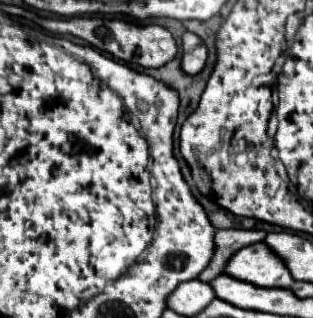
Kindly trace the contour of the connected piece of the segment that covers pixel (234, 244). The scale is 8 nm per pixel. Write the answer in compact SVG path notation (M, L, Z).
M216 230L216 254L212 256L212 262L202 270L202 274L198 276L198 280L202 282L210 282L212 278L220 276L228 258L250 244L262 242L262 238L266 236L264 230Z

